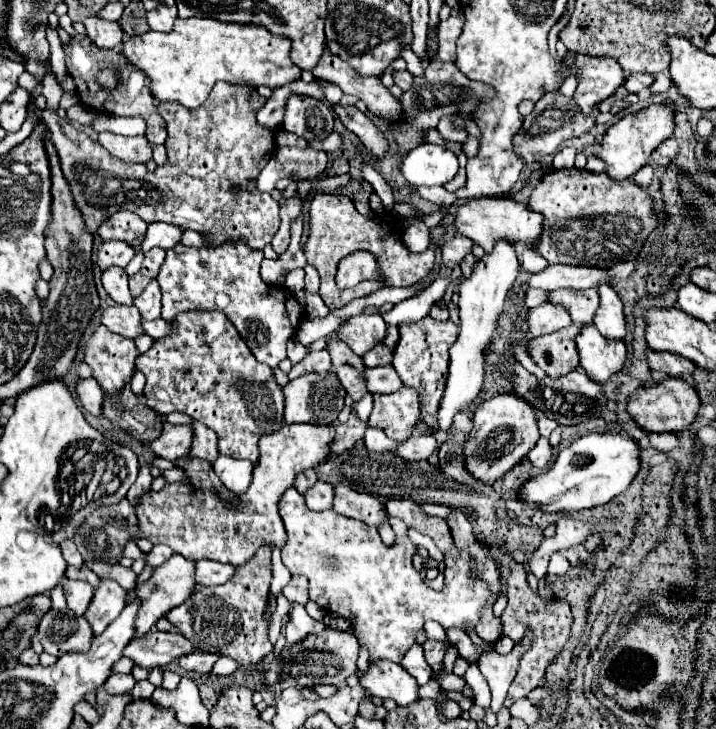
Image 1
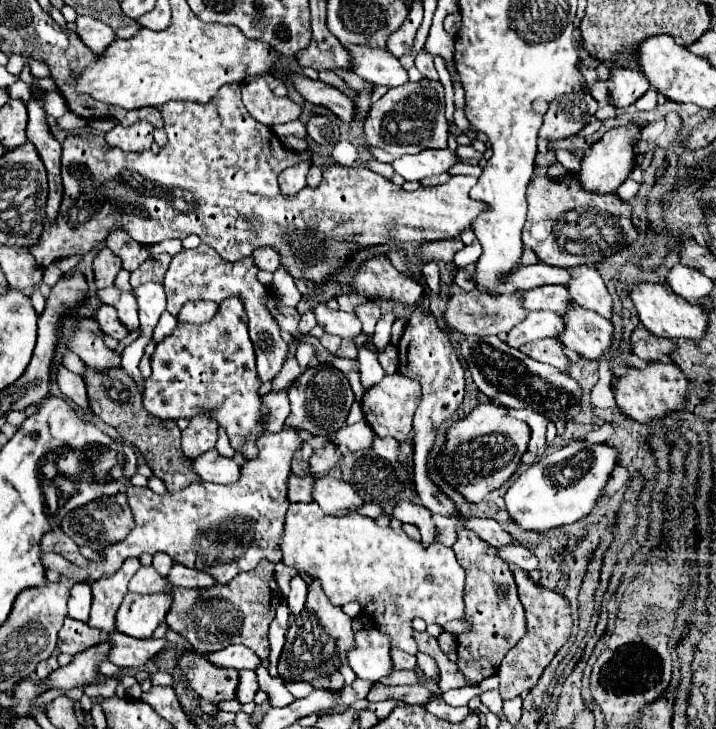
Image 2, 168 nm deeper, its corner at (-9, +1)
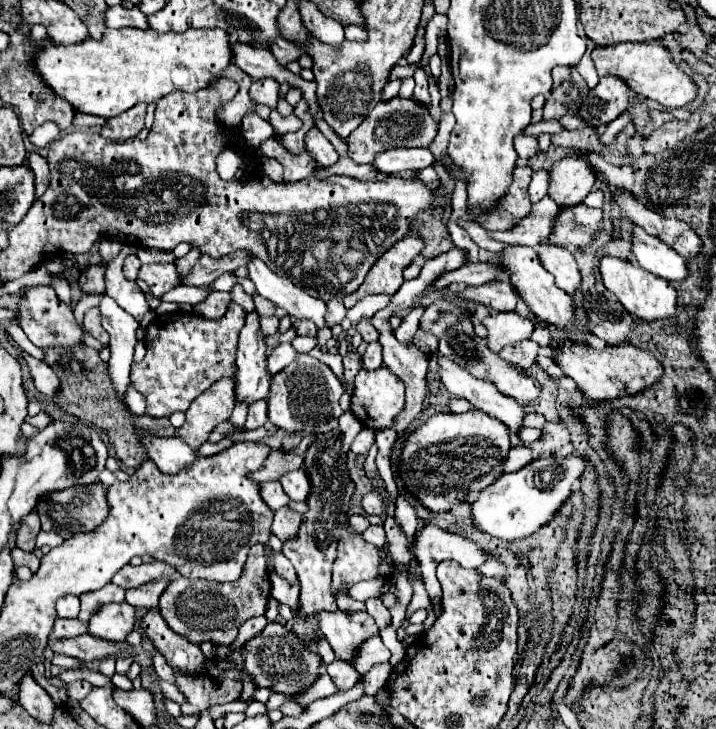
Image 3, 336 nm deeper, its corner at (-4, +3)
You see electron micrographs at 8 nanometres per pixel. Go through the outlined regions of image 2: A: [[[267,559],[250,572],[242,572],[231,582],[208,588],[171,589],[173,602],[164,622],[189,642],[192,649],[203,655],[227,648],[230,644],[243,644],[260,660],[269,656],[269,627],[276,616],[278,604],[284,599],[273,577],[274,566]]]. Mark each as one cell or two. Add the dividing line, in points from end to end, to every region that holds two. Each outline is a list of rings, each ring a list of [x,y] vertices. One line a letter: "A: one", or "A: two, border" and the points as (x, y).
A: one

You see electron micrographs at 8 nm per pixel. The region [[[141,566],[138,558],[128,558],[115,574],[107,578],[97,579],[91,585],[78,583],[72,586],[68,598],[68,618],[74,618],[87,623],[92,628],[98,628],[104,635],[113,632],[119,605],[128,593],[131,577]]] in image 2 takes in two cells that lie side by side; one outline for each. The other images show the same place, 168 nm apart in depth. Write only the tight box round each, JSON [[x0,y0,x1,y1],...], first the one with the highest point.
[[88,558,141,635],[68,584,92,623]]

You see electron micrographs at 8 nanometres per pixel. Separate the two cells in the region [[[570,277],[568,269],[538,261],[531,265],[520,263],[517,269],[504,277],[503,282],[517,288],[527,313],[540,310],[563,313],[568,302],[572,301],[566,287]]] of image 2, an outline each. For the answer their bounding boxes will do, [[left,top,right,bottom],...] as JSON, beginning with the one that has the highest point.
[[503,261,570,292],[520,285,572,313]]

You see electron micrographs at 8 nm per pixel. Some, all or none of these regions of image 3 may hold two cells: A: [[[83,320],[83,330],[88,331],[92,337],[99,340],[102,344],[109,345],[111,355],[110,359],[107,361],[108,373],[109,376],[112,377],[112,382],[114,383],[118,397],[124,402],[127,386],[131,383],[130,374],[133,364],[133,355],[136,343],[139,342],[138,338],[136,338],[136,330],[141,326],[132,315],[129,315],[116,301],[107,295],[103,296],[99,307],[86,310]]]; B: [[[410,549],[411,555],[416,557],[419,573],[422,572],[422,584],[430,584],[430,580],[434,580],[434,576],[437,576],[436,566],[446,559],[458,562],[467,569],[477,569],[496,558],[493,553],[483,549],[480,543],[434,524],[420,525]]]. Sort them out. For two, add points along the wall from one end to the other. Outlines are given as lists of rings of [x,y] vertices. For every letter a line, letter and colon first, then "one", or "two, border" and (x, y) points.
A: two, border (99, 307), (101, 325), (108, 334), (109, 344)
B: one

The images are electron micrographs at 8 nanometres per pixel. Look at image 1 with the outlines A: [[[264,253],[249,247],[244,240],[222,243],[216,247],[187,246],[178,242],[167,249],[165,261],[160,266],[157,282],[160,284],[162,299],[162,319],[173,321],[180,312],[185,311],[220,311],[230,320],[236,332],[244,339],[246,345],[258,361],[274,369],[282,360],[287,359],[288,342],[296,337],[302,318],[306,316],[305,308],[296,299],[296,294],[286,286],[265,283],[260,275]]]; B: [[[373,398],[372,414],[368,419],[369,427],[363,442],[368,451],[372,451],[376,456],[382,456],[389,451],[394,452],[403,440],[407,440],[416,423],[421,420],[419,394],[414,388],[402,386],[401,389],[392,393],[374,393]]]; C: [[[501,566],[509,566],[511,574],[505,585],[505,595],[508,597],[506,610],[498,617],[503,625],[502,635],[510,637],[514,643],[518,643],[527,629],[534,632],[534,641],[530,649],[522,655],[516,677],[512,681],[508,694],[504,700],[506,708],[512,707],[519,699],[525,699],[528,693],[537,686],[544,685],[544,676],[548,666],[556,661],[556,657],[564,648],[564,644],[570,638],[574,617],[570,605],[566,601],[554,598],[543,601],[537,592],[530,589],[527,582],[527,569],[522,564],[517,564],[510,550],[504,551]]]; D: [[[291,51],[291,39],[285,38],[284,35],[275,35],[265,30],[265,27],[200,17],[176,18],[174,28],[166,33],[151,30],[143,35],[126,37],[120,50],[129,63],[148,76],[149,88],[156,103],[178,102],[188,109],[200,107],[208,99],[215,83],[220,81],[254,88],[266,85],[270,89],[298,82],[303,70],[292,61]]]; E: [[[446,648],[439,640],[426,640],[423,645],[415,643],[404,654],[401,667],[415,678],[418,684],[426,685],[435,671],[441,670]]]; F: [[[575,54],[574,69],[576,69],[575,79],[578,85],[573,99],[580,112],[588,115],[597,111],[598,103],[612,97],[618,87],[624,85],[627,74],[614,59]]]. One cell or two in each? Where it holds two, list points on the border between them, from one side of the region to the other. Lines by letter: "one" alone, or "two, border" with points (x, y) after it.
A: one
B: two, border (369, 426), (377, 426), (389, 437), (396, 439), (400, 443)
C: one
D: one
E: two, border (423, 645), (422, 650), (425, 661), (434, 672)
F: one

